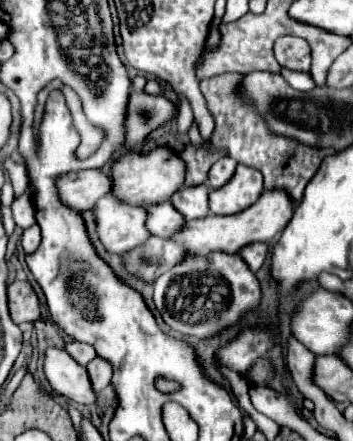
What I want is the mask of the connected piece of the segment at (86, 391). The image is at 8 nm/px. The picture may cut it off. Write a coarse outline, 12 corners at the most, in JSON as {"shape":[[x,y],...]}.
{"shape":[[48,349],[44,371],[60,395],[96,403],[88,371],[68,351]]}

